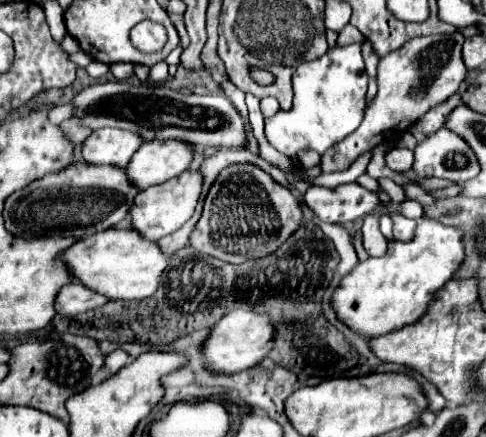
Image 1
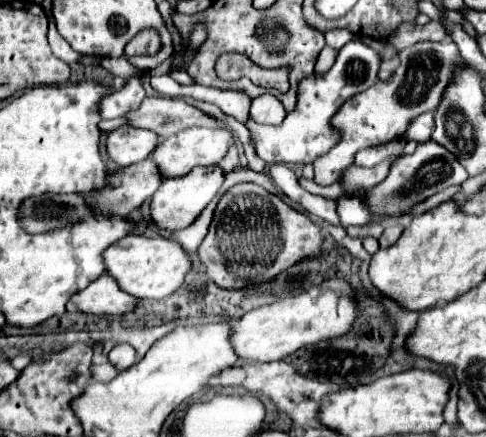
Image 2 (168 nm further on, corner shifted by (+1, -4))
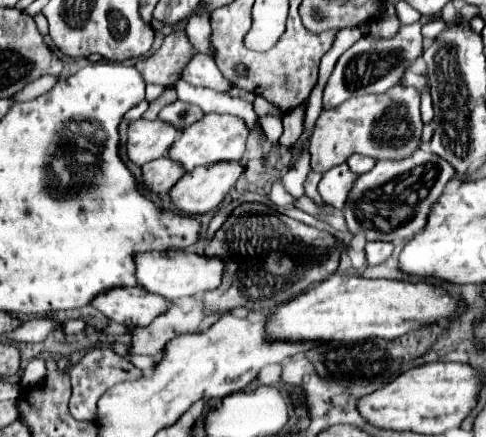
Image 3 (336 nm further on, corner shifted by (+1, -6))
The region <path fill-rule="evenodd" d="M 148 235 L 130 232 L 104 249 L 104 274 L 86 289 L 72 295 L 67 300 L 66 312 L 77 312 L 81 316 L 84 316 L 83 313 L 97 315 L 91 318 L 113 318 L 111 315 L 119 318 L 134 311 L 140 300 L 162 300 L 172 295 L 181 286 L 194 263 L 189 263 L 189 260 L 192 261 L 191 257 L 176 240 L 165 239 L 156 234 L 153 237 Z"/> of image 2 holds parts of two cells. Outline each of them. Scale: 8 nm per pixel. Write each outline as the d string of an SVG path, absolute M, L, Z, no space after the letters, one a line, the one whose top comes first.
M130 232L104 249L102 254L104 274L114 279L119 290L135 296L138 301L162 300L172 295L194 266L194 263L189 263L189 260L192 261L191 257L176 240L165 239L156 234L153 237L148 235Z
M103 274L67 300L66 312L77 312L81 316L84 316L83 313L97 315L91 318L113 318L111 315L119 318L134 311L138 302L135 296L119 290L112 277Z

